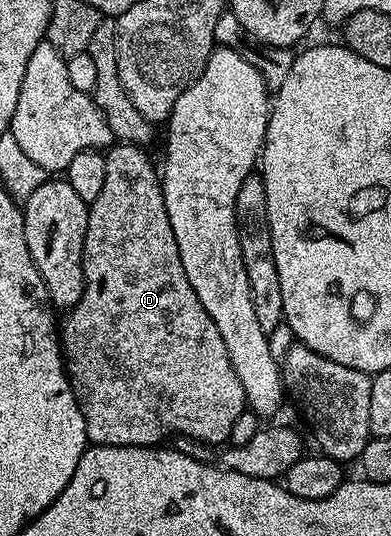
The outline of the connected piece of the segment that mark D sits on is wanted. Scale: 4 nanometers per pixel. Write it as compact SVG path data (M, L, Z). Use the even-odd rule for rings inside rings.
M115 144L105 151L104 188L100 188L100 196L89 203L88 228L84 236L84 252L82 267L84 268L84 292L76 305L71 306L66 318L60 322L60 345L66 367L66 376L70 387L78 401L80 412L84 416L86 437L95 446L153 446L161 443L161 438L189 438L195 444L211 444L210 442L229 443L232 426L236 418L247 409L244 388L240 388L240 380L232 368L232 360L228 360L228 348L224 348L224 336L220 336L220 328L212 324L212 316L204 312L204 304L196 296L192 284L188 284L188 276L184 272L184 264L180 264L180 248L176 248L176 236L172 232L172 224L168 220L168 208L164 208L162 195L162 179L159 171L150 163L147 151L140 146Z

